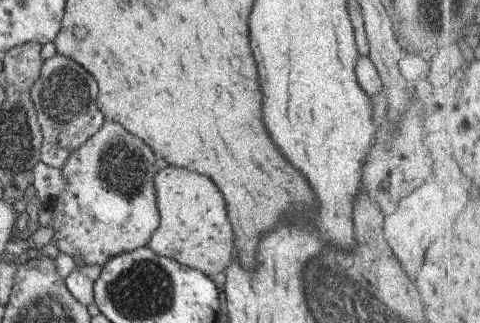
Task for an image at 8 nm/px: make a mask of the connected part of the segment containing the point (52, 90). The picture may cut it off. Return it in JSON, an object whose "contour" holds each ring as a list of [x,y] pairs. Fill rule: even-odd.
{"contour":[[[57,53],[43,61],[40,75],[31,87],[31,97],[43,132],[41,161],[52,169],[60,169],[68,156],[104,123],[97,106],[98,90],[94,76],[73,59]]]}

